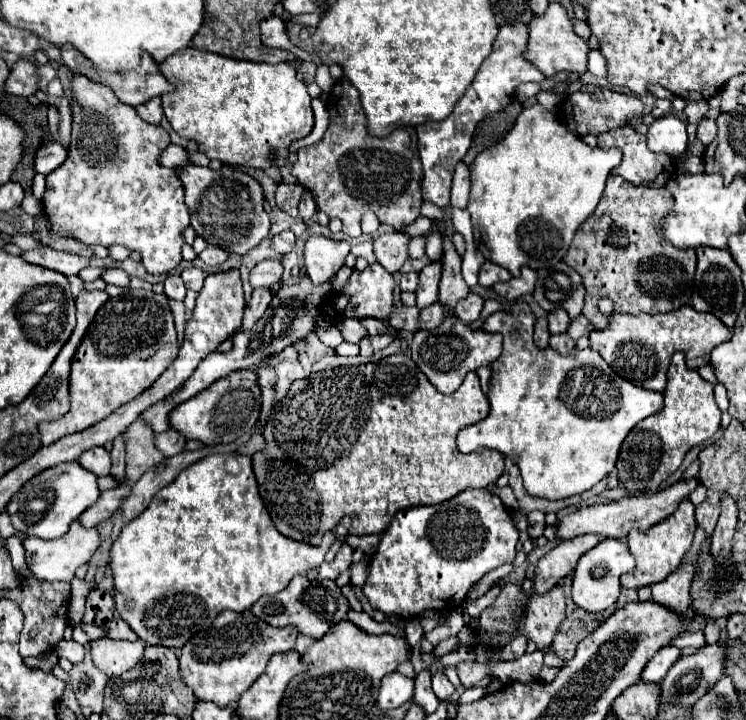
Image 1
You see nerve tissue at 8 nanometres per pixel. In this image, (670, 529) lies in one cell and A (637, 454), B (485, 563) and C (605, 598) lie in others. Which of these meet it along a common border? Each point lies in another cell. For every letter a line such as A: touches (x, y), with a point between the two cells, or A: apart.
A: apart
B: apart
C: touches (634, 562)

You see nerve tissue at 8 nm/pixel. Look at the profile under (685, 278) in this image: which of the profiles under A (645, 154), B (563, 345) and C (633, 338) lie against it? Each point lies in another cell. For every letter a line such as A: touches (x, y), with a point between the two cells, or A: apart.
A: touches (635, 184)
B: apart
C: touches (650, 312)

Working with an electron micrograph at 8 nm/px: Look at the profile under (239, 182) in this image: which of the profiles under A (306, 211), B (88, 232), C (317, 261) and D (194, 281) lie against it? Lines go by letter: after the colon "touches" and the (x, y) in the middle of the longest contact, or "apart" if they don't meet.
A: apart
B: touches (183, 195)
C: apart
D: apart

